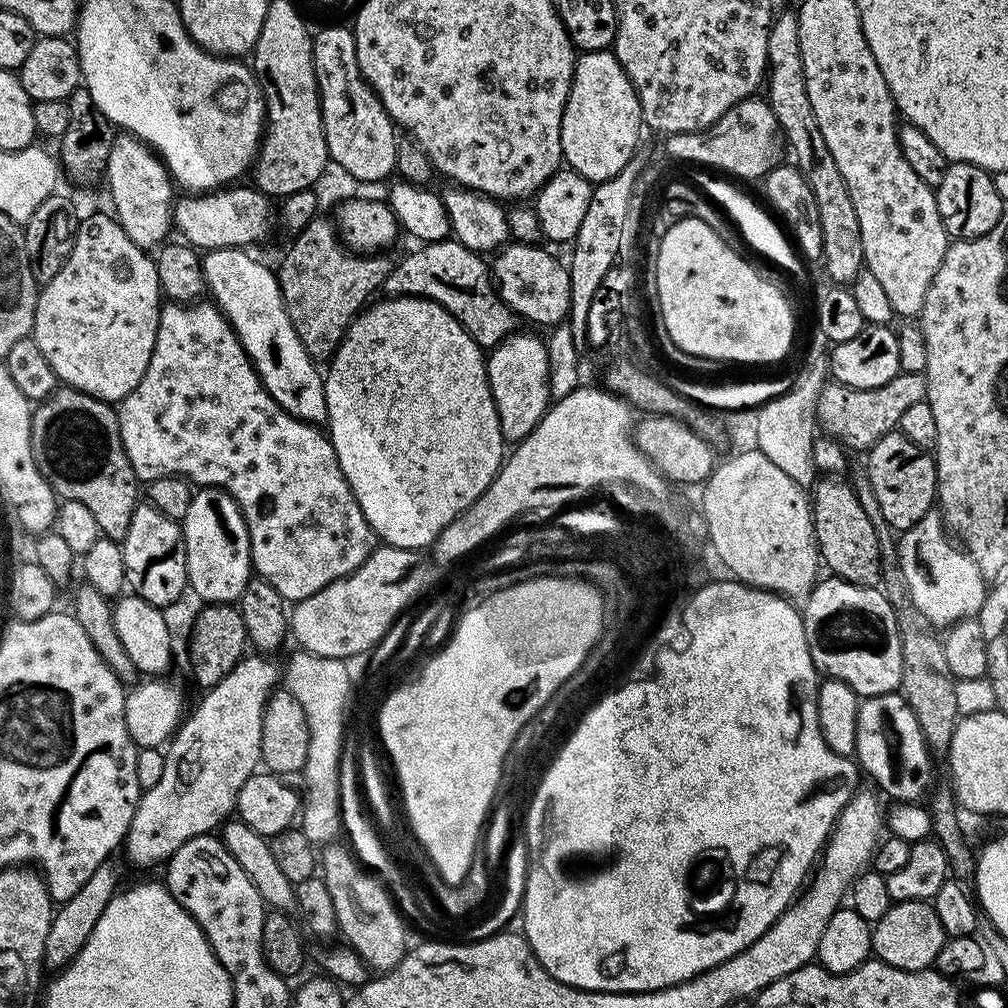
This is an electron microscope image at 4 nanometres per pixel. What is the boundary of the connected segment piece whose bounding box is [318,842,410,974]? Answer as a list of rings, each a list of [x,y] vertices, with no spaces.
[[[344,842],[323,845],[318,856],[322,865],[322,878],[334,902],[334,914],[339,935],[345,936],[347,947],[355,950],[369,969],[383,974],[397,968],[410,944],[404,933],[405,917],[402,915],[389,889],[353,855]]]

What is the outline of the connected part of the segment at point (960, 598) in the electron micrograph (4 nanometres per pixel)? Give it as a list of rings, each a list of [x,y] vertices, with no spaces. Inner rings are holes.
[[[939,511],[928,512],[922,518],[922,522],[914,522],[898,536],[899,570],[905,585],[908,588],[909,597],[918,610],[926,614],[926,618],[936,630],[944,630],[949,626],[957,624],[960,620],[971,620],[979,617],[982,610],[982,602],[986,598],[989,585],[986,583],[983,574],[978,570],[967,552],[959,543],[954,542],[950,535],[943,516]]]

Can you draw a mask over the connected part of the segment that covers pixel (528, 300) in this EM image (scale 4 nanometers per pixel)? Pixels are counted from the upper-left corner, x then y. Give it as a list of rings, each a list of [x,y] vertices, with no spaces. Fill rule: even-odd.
[[[509,242],[495,253],[494,259],[496,259],[496,261],[491,261],[490,271],[496,285],[496,290],[506,302],[506,306],[510,306],[517,317],[524,319],[525,316],[532,324],[546,324],[546,326],[560,324],[569,319],[572,311],[572,299],[570,298],[568,268],[565,267],[565,265],[560,265],[559,262],[544,249],[544,246]]]

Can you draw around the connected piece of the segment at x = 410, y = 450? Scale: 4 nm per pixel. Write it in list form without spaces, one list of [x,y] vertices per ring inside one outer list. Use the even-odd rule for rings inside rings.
[[[394,296],[383,299],[369,303],[353,320],[344,340],[327,365],[324,372],[328,411],[326,431],[332,437],[332,445],[338,454],[342,474],[354,498],[358,498],[358,506],[362,506],[362,514],[366,514],[366,522],[377,537],[395,548],[424,550],[427,544],[428,547],[435,545],[440,531],[450,522],[454,522],[456,516],[464,515],[466,509],[487,490],[506,459],[506,441],[500,429],[498,410],[494,406],[490,390],[485,349],[478,347],[466,329],[442,305],[434,303],[433,300],[423,300],[420,296]]]

